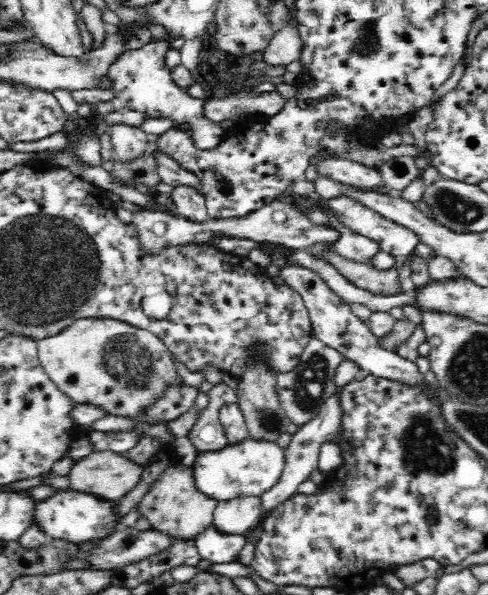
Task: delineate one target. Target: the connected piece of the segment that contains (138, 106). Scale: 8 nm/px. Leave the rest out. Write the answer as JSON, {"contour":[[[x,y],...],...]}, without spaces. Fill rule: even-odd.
{"contour":[[[168,37],[168,41],[156,40],[145,44],[143,47],[125,50],[117,63],[109,69],[111,87],[117,94],[112,103],[116,109],[129,108],[135,111],[147,113],[150,117],[169,118],[176,124],[188,123],[188,132],[197,149],[210,150],[218,148],[225,140],[230,140],[226,131],[219,124],[203,118],[203,100],[191,97],[185,88],[177,85],[171,79],[170,69],[166,67],[166,53],[171,48],[170,42],[174,39]]]}

